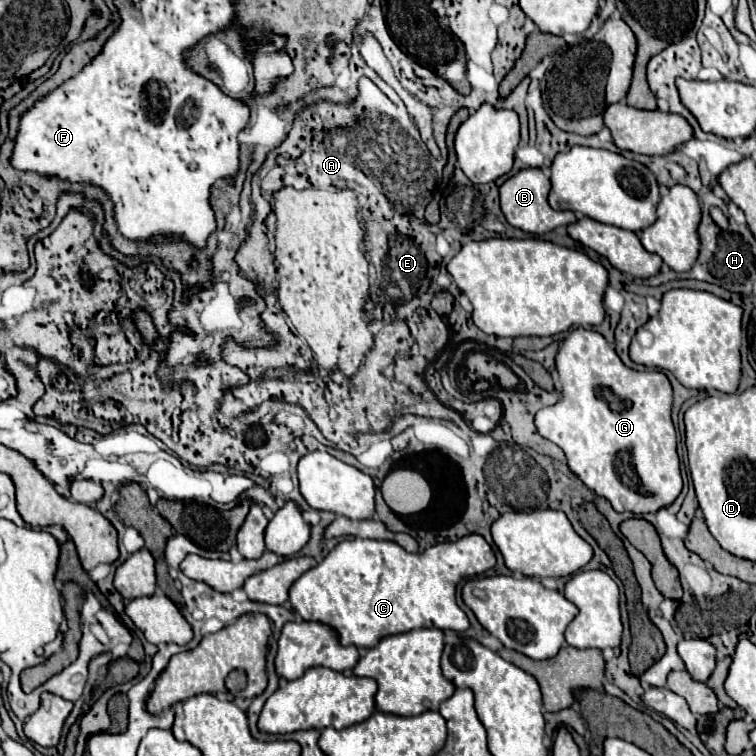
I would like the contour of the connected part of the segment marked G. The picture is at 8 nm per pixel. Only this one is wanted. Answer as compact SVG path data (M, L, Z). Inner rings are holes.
M575 328L573 332L569 332L569 336L563 340L559 354L557 354L557 372L559 372L559 382L561 382L561 400L555 406L547 406L541 408L535 416L535 426L539 430L539 434L551 442L555 442L567 456L567 464L569 468L585 482L585 486L589 486L593 492L597 492L599 496L607 498L613 508L617 512L633 512L635 516L647 514L647 512L657 512L663 506L669 506L681 492L683 480L679 474L679 456L677 456L677 436L675 436L675 428L671 422L671 404L673 404L673 392L671 392L671 384L667 380L667 376L661 370L633 370L627 368L621 358L617 356L617 352L607 344L607 340L595 332L595 330L585 330L585 328Z

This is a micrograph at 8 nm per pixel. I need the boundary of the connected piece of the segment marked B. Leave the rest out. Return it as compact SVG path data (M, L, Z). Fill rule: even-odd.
M525 168L519 170L515 176L511 176L509 180L505 180L499 188L501 194L501 210L507 218L507 222L515 228L521 228L525 232L531 234L545 234L557 226L567 226L571 222L577 220L577 216L571 210L553 210L547 204L547 194L549 194L551 182L549 178L539 170L539 168Z

